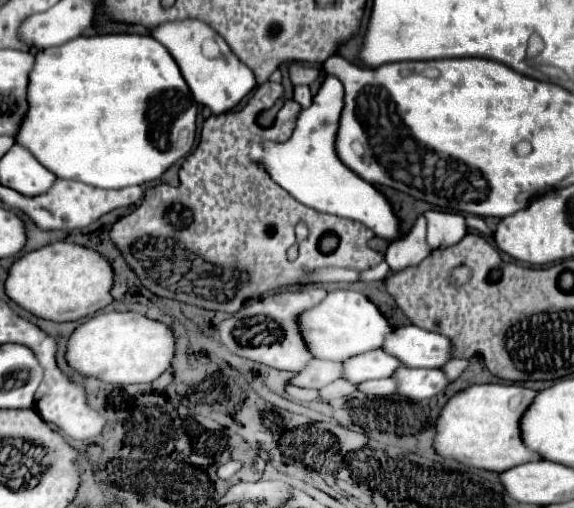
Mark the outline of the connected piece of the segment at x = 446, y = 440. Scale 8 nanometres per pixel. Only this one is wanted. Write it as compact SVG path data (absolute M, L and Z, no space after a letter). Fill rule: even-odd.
M501 383L473 385L457 393L441 409L441 415L435 423L435 449L447 459L459 459L459 463L467 463L467 467L479 467L499 473L521 463L541 461L541 455L523 443L519 427L521 417L533 403L535 395L535 389Z

